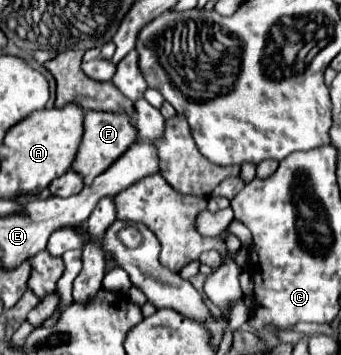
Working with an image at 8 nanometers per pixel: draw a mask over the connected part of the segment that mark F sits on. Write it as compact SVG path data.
M85 112L85 130L77 158L73 160L73 170L83 176L85 184L91 184L101 172L105 172L133 142L137 140L137 130L125 114L107 114L107 112Z

